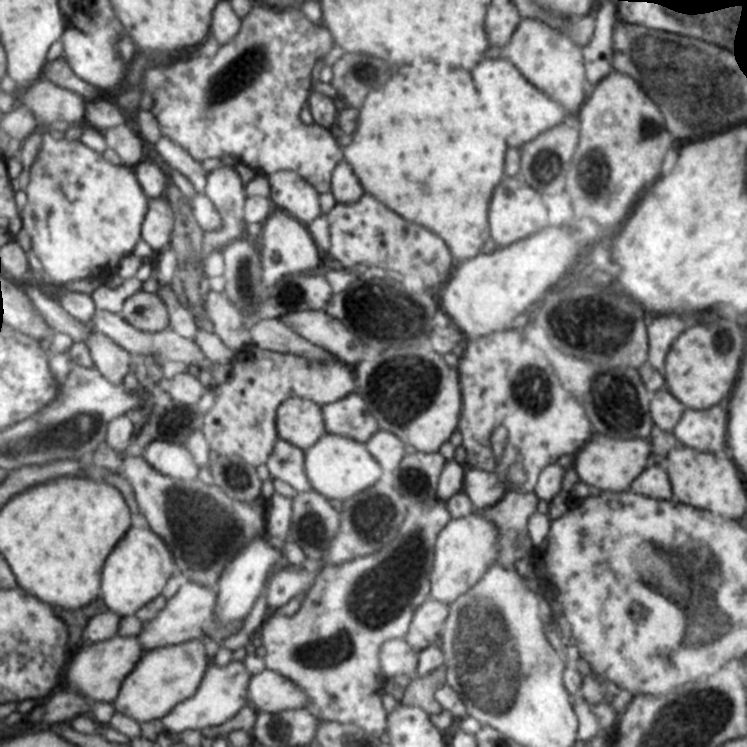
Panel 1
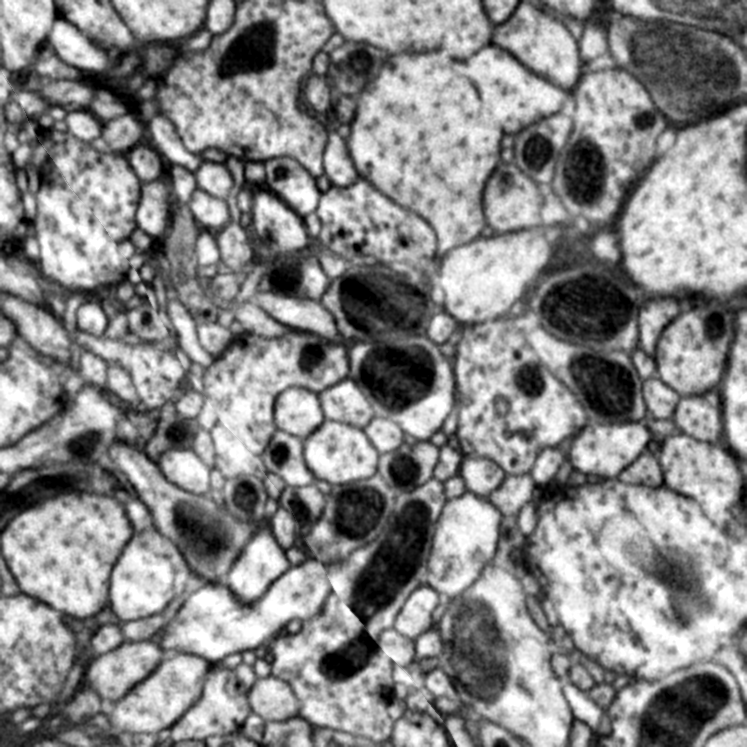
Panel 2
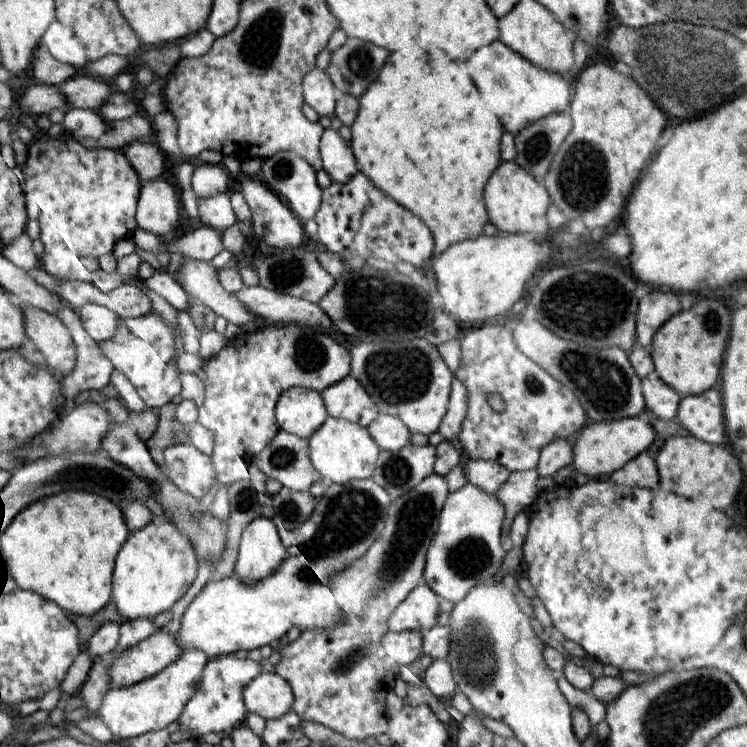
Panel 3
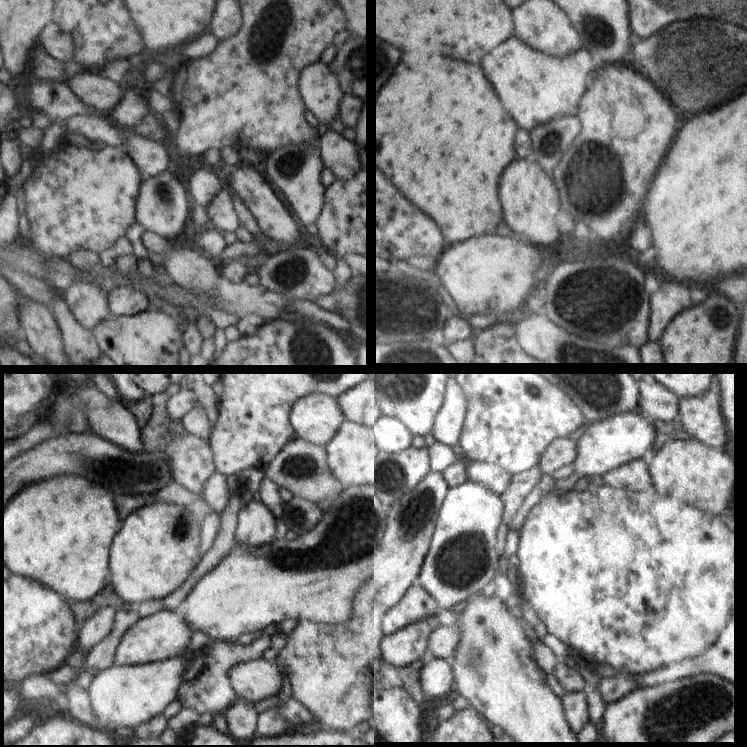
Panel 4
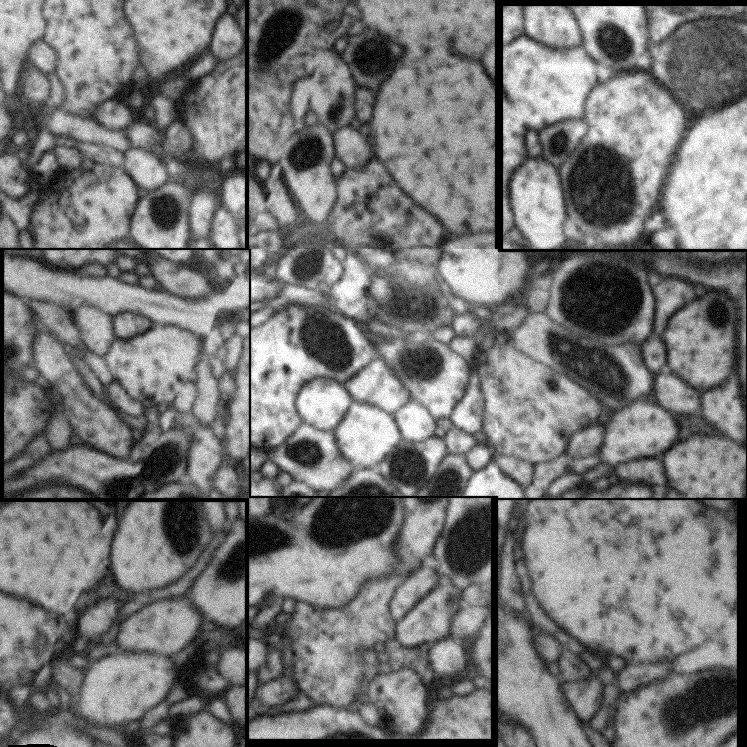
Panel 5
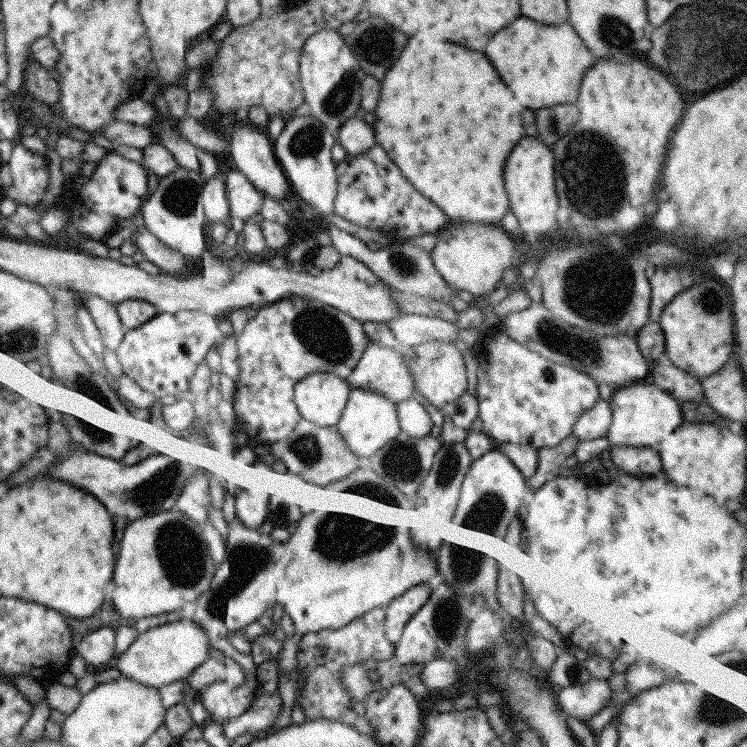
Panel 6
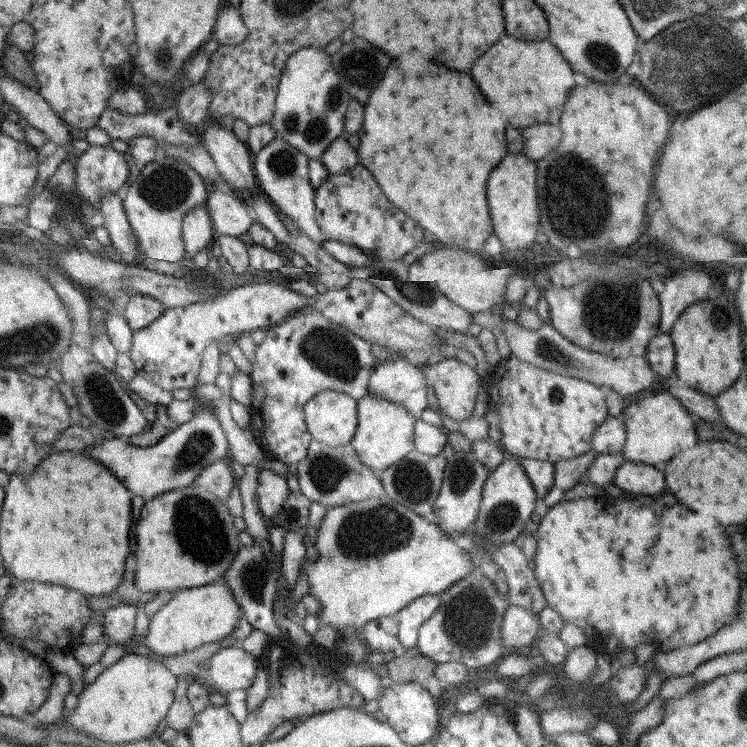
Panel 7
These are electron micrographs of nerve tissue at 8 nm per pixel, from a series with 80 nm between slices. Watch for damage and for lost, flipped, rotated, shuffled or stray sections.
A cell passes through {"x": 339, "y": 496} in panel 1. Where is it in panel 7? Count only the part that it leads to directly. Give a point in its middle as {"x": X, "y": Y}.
{"x": 386, "y": 436}

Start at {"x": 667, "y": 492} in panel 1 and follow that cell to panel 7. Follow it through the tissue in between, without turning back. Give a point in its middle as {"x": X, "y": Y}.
{"x": 638, "y": 479}

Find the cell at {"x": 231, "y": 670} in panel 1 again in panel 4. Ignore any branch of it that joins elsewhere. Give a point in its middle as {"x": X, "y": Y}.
{"x": 206, "y": 688}

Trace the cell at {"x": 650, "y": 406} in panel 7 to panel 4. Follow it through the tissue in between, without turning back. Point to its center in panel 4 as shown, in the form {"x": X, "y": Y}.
{"x": 609, "y": 444}

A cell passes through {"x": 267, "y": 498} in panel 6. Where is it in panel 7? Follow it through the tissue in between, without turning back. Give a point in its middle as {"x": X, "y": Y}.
{"x": 273, "y": 491}

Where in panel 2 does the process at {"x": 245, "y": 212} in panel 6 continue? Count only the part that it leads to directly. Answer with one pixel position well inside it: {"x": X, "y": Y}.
{"x": 214, "y": 213}

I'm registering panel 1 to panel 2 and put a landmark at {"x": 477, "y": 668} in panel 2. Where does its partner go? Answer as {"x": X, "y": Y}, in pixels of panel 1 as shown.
{"x": 484, "y": 679}

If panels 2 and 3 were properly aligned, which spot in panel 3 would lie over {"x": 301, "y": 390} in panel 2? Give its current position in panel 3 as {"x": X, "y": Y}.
{"x": 299, "y": 391}

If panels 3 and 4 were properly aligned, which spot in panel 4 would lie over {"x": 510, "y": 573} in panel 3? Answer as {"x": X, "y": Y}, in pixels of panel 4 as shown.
{"x": 506, "y": 577}

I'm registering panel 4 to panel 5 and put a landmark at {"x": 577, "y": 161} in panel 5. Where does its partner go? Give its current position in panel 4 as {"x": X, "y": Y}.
{"x": 569, "y": 157}

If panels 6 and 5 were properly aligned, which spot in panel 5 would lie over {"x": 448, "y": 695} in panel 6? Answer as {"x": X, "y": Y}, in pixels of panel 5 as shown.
{"x": 452, "y": 675}

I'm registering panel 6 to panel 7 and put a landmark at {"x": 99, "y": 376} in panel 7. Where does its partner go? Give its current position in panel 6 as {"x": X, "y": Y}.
{"x": 90, "y": 378}

